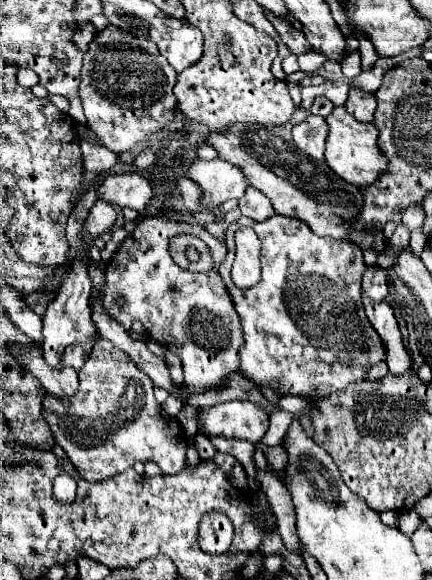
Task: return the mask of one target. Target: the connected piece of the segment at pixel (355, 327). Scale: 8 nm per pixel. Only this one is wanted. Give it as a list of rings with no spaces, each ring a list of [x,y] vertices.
[[[275,214],[263,222],[251,222],[251,228],[261,240],[261,280],[247,290],[239,290],[231,282],[229,272],[235,256],[235,224],[227,228],[225,240],[229,254],[219,266],[219,274],[233,300],[235,312],[241,318],[245,344],[239,350],[239,360],[243,376],[247,380],[253,380],[253,384],[257,384],[259,388],[271,386],[279,398],[283,394],[295,394],[307,398],[309,402],[317,402],[337,390],[343,390],[347,384],[363,380],[367,376],[371,360],[377,364],[385,362],[385,346],[381,344],[379,336],[377,350],[373,352],[373,356],[363,354],[355,360],[349,356],[345,358],[347,332],[375,332],[365,316],[361,302],[361,276],[365,272],[363,252],[355,244],[349,244],[349,240],[325,240],[313,230],[309,230],[307,224],[301,224],[301,220],[293,220],[281,214]]]

